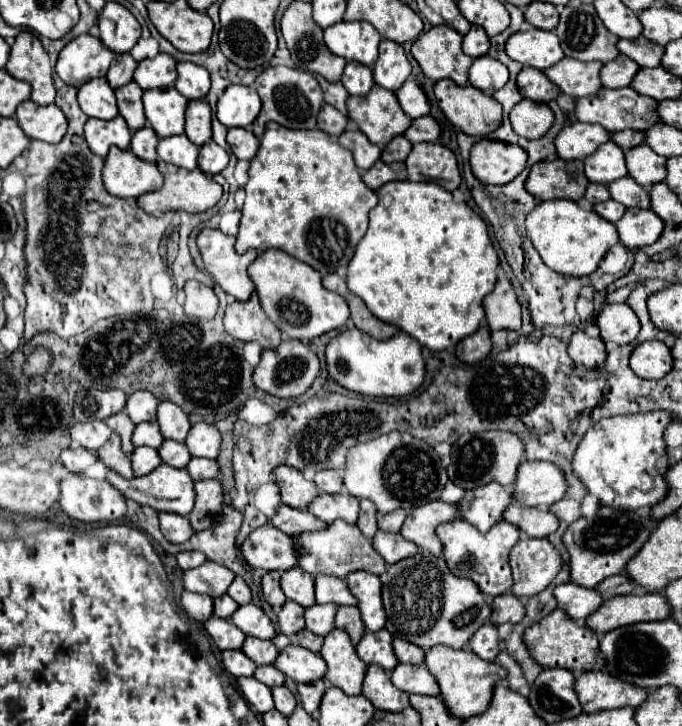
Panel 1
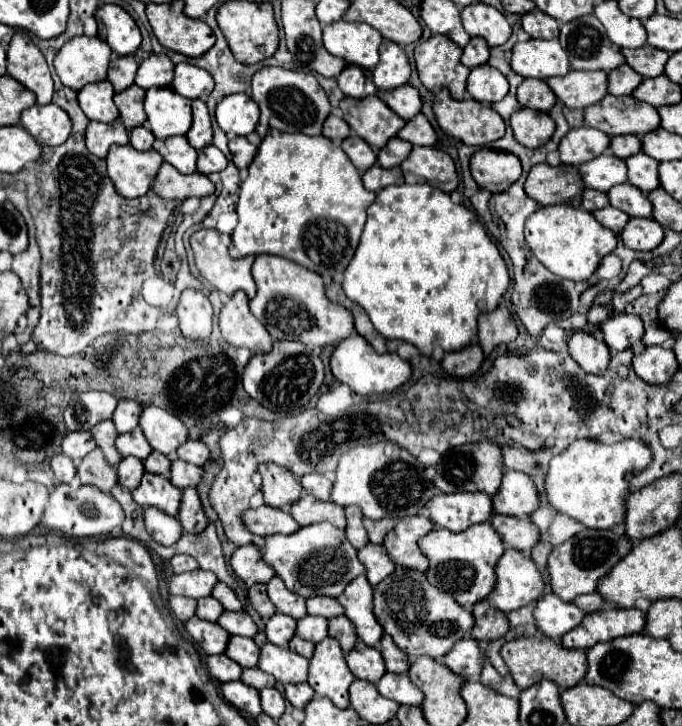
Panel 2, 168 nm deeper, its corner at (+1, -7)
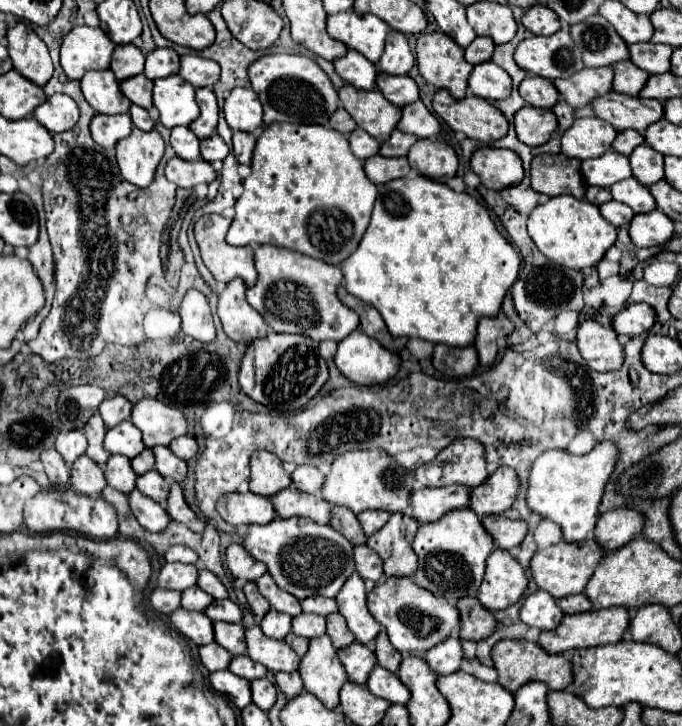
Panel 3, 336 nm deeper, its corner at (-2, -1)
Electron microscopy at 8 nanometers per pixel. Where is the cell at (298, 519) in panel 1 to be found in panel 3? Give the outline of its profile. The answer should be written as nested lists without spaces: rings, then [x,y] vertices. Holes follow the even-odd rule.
[[[252,492],[224,494],[224,498],[220,498],[216,508],[218,508],[220,516],[232,526],[268,524],[268,522],[278,518],[276,510],[272,506],[272,500],[258,496],[258,494],[252,494]]]

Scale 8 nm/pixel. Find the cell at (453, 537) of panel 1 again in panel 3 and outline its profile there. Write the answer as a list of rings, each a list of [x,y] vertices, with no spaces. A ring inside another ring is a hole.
[[[452,510],[440,518],[440,522],[422,524],[412,548],[418,554],[420,564],[416,570],[416,584],[456,604],[468,594],[478,594],[486,572],[486,558],[496,548],[496,542],[484,530],[482,520],[472,510]]]

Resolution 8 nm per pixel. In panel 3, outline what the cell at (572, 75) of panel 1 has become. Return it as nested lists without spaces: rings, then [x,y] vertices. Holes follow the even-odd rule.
[[[584,68],[570,78],[554,80],[554,86],[572,108],[582,108],[612,90],[612,68]]]

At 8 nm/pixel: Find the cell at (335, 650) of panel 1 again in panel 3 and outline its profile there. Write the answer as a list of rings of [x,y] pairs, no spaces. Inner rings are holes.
[[[324,634],[310,640],[310,648],[300,662],[298,672],[304,688],[316,694],[324,706],[340,706],[340,688],[348,680],[348,674],[338,660],[338,648],[332,644],[330,636]]]

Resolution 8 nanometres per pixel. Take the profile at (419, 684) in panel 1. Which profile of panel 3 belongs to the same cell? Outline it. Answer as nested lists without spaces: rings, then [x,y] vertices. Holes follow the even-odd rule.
[[[376,666],[372,670],[366,686],[372,694],[378,694],[380,698],[386,698],[392,704],[406,704],[410,700],[410,692],[406,686],[402,686],[398,674],[392,674],[382,666]]]

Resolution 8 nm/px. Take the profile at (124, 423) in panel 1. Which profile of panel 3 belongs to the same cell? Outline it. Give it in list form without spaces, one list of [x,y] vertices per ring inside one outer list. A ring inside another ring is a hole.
[[[96,412],[88,422],[86,422],[86,438],[88,438],[88,450],[86,454],[90,458],[94,458],[94,462],[100,462],[100,466],[104,466],[108,462],[108,458],[112,456],[106,448],[104,448],[104,436],[106,436],[106,424],[102,420],[102,416]]]

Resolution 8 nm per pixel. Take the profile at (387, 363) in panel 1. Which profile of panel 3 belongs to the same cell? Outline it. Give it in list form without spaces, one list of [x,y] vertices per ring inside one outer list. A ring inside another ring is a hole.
[[[354,330],[338,342],[334,356],[336,368],[354,384],[376,386],[392,380],[400,370],[400,356],[380,346],[372,336]]]

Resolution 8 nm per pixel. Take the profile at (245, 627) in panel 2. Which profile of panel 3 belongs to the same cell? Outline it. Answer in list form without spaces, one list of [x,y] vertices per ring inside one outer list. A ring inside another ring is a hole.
[[[214,600],[212,606],[208,606],[208,612],[204,612],[210,620],[224,620],[224,622],[242,622],[242,610],[232,600]]]

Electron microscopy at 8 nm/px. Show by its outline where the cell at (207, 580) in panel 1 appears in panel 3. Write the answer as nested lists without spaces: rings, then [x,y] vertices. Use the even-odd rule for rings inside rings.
[[[164,564],[158,576],[158,587],[168,590],[186,590],[196,586],[198,568],[194,564]]]

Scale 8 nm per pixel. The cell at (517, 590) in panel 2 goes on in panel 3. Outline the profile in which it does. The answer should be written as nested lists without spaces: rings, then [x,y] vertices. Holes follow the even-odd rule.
[[[496,548],[486,560],[486,574],[478,590],[478,600],[488,610],[504,610],[516,604],[526,588],[526,570],[508,550]]]

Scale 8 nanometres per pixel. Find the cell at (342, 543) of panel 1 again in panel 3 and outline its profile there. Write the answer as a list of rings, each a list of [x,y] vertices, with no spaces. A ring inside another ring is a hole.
[[[276,518],[266,526],[250,526],[244,548],[268,566],[276,584],[296,598],[328,596],[334,598],[344,582],[356,572],[352,542],[332,526],[320,526],[310,518]]]

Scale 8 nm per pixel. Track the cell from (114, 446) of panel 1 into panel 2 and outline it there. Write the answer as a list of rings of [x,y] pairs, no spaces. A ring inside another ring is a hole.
[[[99,448],[81,460],[77,466],[77,476],[81,484],[91,484],[101,492],[109,492],[117,484],[117,470],[105,462],[105,456]]]

